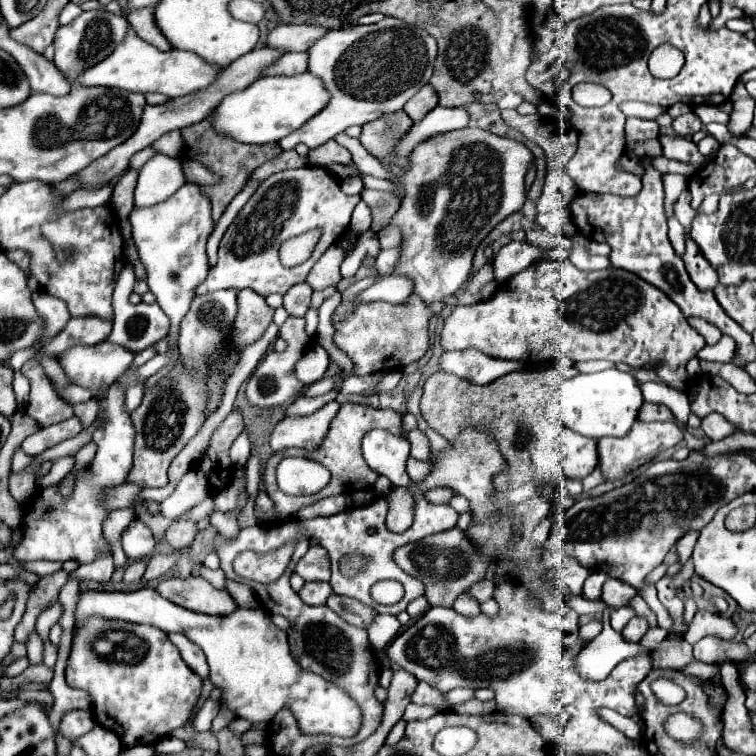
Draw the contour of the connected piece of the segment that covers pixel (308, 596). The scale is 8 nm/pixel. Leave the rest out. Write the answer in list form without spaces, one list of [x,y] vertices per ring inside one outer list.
[[[305,582],[305,586],[299,590],[299,598],[309,606],[321,606],[331,596],[329,582]]]

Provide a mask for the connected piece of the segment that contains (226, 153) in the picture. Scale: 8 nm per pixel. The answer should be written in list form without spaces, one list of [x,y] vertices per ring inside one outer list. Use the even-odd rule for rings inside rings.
[[[203,120],[203,122],[197,122],[193,126],[187,126],[181,130],[183,134],[183,140],[185,140],[185,148],[183,148],[183,154],[181,158],[195,158],[199,162],[203,162],[205,166],[209,166],[211,170],[215,170],[219,176],[221,176],[221,182],[215,184],[215,186],[201,186],[203,194],[207,194],[211,198],[211,204],[213,204],[213,220],[219,220],[219,216],[225,212],[227,204],[241,192],[241,188],[245,186],[247,178],[251,176],[251,172],[261,166],[263,162],[275,158],[281,154],[281,148],[279,144],[267,144],[267,146],[251,146],[251,144],[241,144],[241,142],[235,142],[231,138],[221,138],[219,134],[215,134],[211,130],[211,122],[209,120]]]

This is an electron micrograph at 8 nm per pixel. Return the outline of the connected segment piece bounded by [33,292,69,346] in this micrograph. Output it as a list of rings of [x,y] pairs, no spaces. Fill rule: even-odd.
[[[35,292],[33,294],[33,304],[35,304],[37,314],[43,320],[43,334],[37,342],[39,346],[43,346],[63,330],[65,316],[69,316],[69,314],[65,312],[65,302],[63,300],[59,300],[51,294],[45,294],[45,292]]]

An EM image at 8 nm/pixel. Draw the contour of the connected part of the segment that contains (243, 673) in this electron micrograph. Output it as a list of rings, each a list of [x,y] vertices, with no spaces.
[[[141,588],[137,592],[81,592],[75,618],[77,624],[83,622],[87,616],[99,614],[109,620],[127,620],[135,624],[149,624],[155,626],[163,632],[179,632],[185,634],[191,642],[201,646],[201,650],[207,656],[209,670],[211,670],[211,682],[221,690],[221,702],[225,708],[229,708],[237,718],[249,720],[251,724],[267,724],[271,722],[271,716],[275,716],[279,710],[289,708],[291,714],[297,720],[297,726],[301,734],[305,736],[317,736],[317,734],[329,734],[329,736],[341,736],[341,738],[351,738],[359,730],[361,714],[355,702],[347,696],[345,690],[339,690],[333,682],[323,680],[321,676],[301,670],[301,666],[295,662],[289,650],[287,634],[279,630],[273,622],[267,610],[263,608],[237,608],[235,612],[227,616],[209,616],[209,614],[199,614],[199,612],[189,612],[181,606],[175,606],[173,602],[161,598],[153,588]]]

